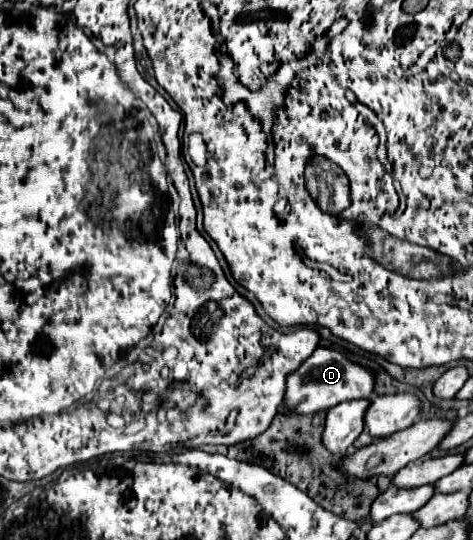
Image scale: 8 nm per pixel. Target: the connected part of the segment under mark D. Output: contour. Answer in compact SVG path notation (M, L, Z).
M318 347L314 351L314 355L310 355L310 359L306 359L296 373L288 375L286 395L284 395L284 413L328 411L330 407L334 407L342 401L370 397L374 383L376 383L376 373L370 367L350 361L346 355L342 355L336 349Z

